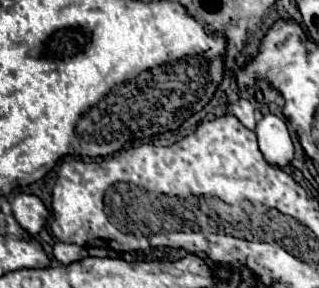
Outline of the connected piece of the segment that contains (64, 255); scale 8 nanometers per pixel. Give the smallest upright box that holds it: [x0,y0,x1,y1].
[53,243,87,265]

